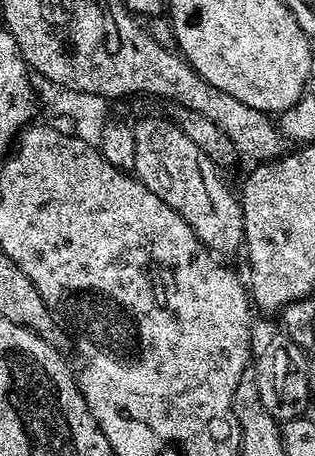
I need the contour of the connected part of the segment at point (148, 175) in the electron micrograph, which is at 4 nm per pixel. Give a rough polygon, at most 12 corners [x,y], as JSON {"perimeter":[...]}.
{"perimeter":[[175,122],[132,126],[132,170],[221,255],[242,202]]}

